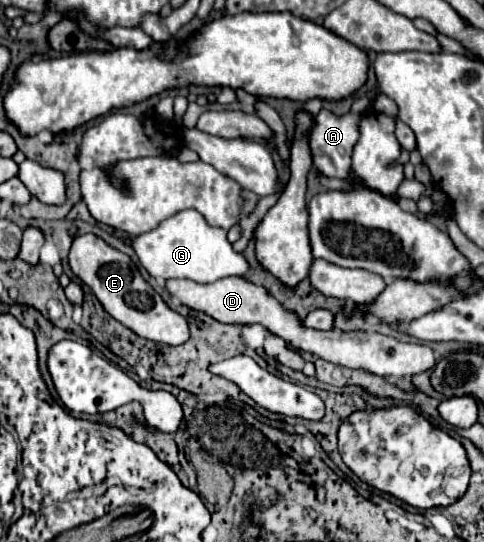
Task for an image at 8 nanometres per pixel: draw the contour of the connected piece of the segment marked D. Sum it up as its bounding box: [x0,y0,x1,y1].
[167,276,435,376]

